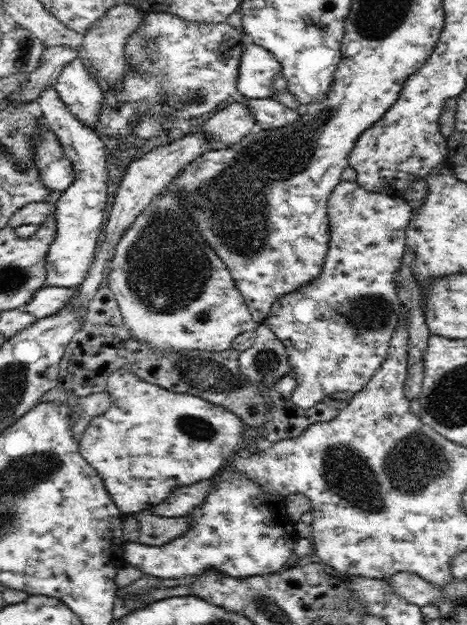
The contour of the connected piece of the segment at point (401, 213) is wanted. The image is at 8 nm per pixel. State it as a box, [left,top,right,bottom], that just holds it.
[265,180,412,409]

